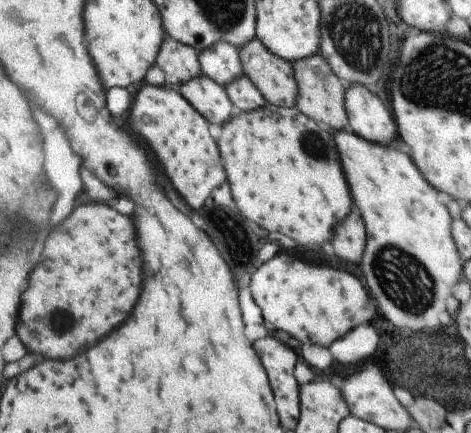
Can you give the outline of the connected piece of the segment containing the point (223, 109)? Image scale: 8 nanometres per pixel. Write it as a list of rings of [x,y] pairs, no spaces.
[[[204,74],[189,80],[177,89],[212,124],[222,126],[229,123],[234,114],[241,113],[236,109],[226,88]]]

